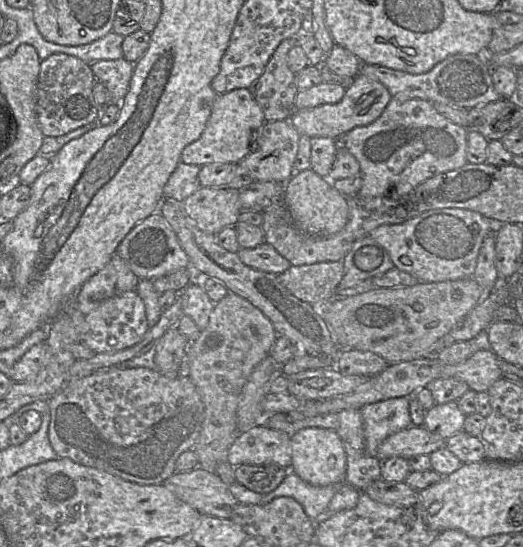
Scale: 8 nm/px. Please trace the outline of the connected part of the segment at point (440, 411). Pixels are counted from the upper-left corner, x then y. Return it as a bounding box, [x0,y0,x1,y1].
[422,401,466,439]

